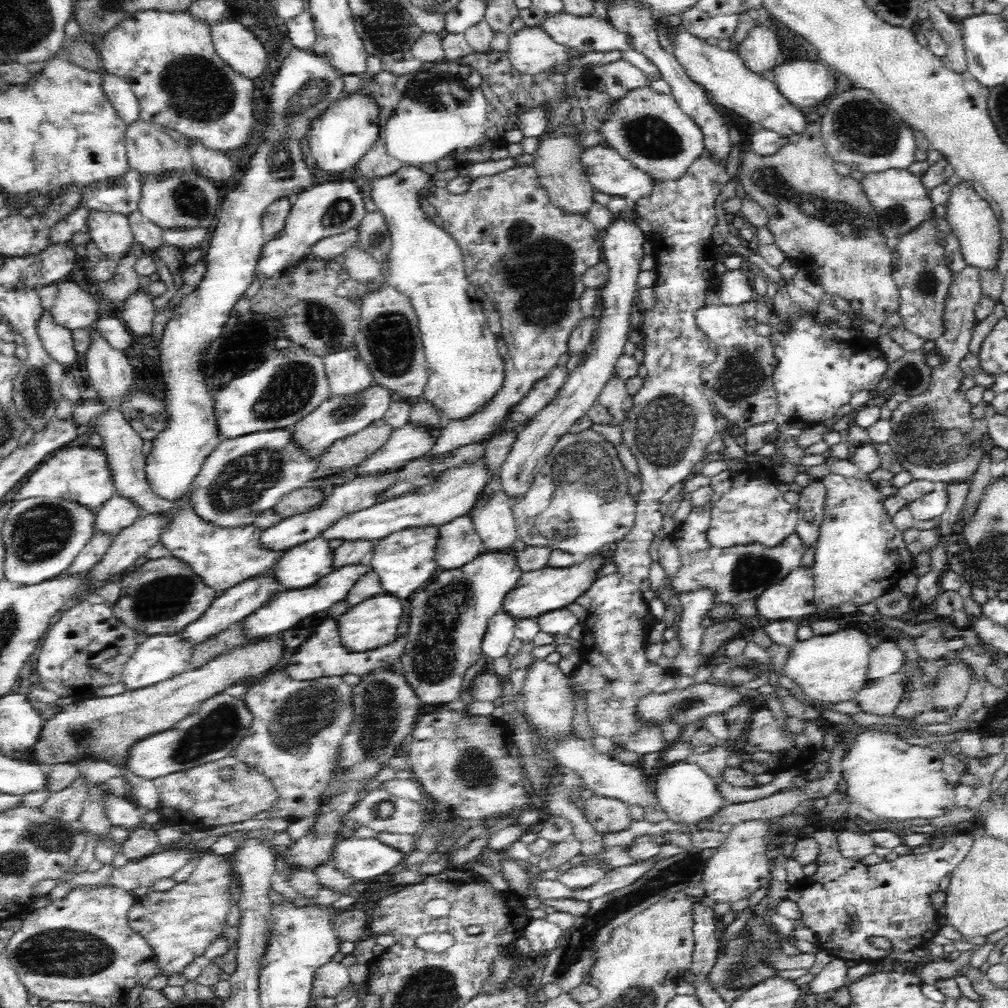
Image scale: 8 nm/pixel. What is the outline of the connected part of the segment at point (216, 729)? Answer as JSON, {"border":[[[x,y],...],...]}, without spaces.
{"border":[[[218,694],[201,704],[200,708],[173,728],[134,744],[130,752],[130,771],[142,778],[155,779],[174,772],[186,772],[233,756],[242,740],[250,734],[254,713],[244,698]]]}

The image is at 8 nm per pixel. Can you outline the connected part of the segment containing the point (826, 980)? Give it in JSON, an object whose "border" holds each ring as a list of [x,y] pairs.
{"border":[[[829,957],[824,969],[816,976],[816,980],[810,982],[810,991],[812,993],[809,999],[810,1004],[816,995],[827,996],[829,991],[834,992],[841,986],[850,984],[848,980],[848,968],[845,965],[845,960],[838,957]]]}

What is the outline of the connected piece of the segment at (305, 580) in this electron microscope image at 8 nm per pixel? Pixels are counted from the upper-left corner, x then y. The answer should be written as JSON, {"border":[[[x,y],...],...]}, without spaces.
{"border":[[[318,535],[282,553],[272,575],[280,590],[295,591],[316,584],[332,570],[333,550]]]}

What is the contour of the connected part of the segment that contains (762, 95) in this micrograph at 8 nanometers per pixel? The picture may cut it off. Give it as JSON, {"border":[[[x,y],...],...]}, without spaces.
{"border":[[[651,12],[652,31],[656,33],[666,30],[666,38],[671,44],[668,48],[670,52],[678,59],[678,62],[685,68],[688,77],[696,84],[703,86],[712,101],[717,102],[744,116],[746,120],[754,122],[754,125],[767,129],[768,132],[778,133],[788,136],[791,133],[801,133],[804,126],[808,123],[806,116],[802,111],[794,108],[790,101],[781,93],[778,81],[770,78],[764,78],[750,72],[740,55],[735,51],[724,46],[711,45],[697,36],[690,34],[685,30],[684,25],[674,28],[670,22],[660,22],[657,14]]]}

